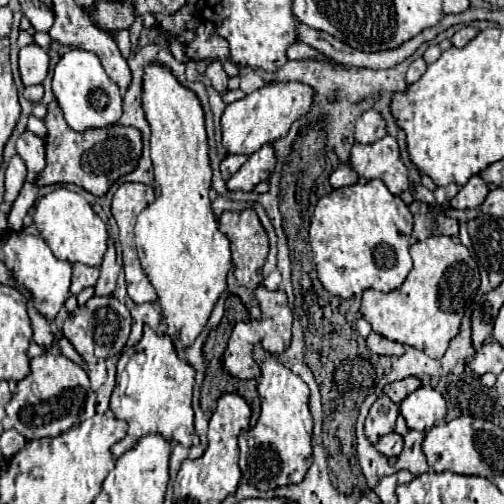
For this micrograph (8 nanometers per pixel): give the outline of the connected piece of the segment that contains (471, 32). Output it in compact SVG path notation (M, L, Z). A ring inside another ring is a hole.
M464 26L464 28L460 28L460 30L450 38L450 42L452 42L452 46L456 46L456 48L464 48L472 38L476 38L478 32L480 32L480 30L474 28L474 26Z

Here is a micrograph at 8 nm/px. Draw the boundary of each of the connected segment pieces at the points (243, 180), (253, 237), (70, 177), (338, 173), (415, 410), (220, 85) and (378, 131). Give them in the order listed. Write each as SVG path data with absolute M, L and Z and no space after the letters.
M264 144L258 152L248 156L248 160L226 182L226 186L228 186L228 190L250 192L258 182L268 180L274 168L276 168L276 152L272 150L272 144Z
M246 208L242 212L224 212L218 218L218 226L228 236L230 246L232 246L232 278L234 278L232 292L236 296L240 296L240 300L244 302L244 306L248 308L252 318L260 318L260 306L256 302L254 290L262 282L262 264L264 264L266 254L268 254L266 230L262 228L260 218L258 218L258 214L252 208Z
M58 102L48 104L48 114L42 120L48 128L46 134L46 168L38 174L36 186L50 184L76 184L94 196L104 196L108 188L124 174L132 172L142 154L142 138L138 128L126 128L122 124L112 124L98 130L88 130L84 134L74 132L58 106Z
M350 164L340 166L340 168L334 170L332 176L330 176L330 184L332 184L332 188L342 188L342 186L356 184L356 182L358 182L358 174L356 174L356 170L354 170Z
M420 386L400 402L400 414L410 430L430 430L446 416L446 400L434 388Z
M212 62L212 64L206 68L206 76L210 78L214 90L216 90L220 96L224 96L224 94L228 92L228 76L226 76L226 72L222 70L222 64L220 64L220 62Z
M366 110L356 122L356 134L354 134L356 142L370 144L370 142L384 138L386 134L388 134L386 132L386 120L376 110Z

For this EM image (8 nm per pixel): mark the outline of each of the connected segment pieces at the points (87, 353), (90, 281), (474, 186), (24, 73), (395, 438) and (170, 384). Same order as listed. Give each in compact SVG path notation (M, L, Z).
M94 296L90 298L84 306L78 306L68 320L64 322L64 338L70 340L74 350L88 362L88 360L98 360L104 356L116 356L122 352L128 334L130 334L130 312L124 304L120 304L114 296Z
M74 264L72 266L72 286L70 286L70 292L78 294L80 290L84 290L88 286L94 286L96 280L98 280L98 274L100 274L98 268L92 268L92 266L86 266L86 264Z
M472 176L468 180L468 184L450 200L450 206L456 210L464 210L464 208L478 208L484 198L488 196L488 182L484 182L482 176Z
M38 44L20 48L20 76L24 86L42 84L48 74L48 52Z
M396 432L386 434L384 438L380 438L380 442L376 444L376 450L382 452L386 458L390 456L398 456L402 452L402 436L398 436Z
M144 326L142 340L132 348L126 348L118 360L116 388L112 392L110 410L116 418L128 422L128 432L112 446L112 454L122 456L144 434L162 434L166 440L176 440L184 446L198 444L192 410L194 374L194 368L178 356L168 334L156 334L150 326Z

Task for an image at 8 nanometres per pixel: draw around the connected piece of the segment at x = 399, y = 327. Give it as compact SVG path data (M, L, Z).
M432 236L424 242L416 242L410 248L410 256L414 260L414 268L410 270L406 282L392 292L366 290L364 298L362 298L360 312L372 324L372 330L376 334L380 334L388 340L400 342L400 344L414 346L416 350L424 352L430 358L442 358L448 348L448 342L452 338L456 338L456 334L460 334L464 310L474 300L474 296L480 288L480 272L478 272L474 258L468 252L468 248L448 236Z

